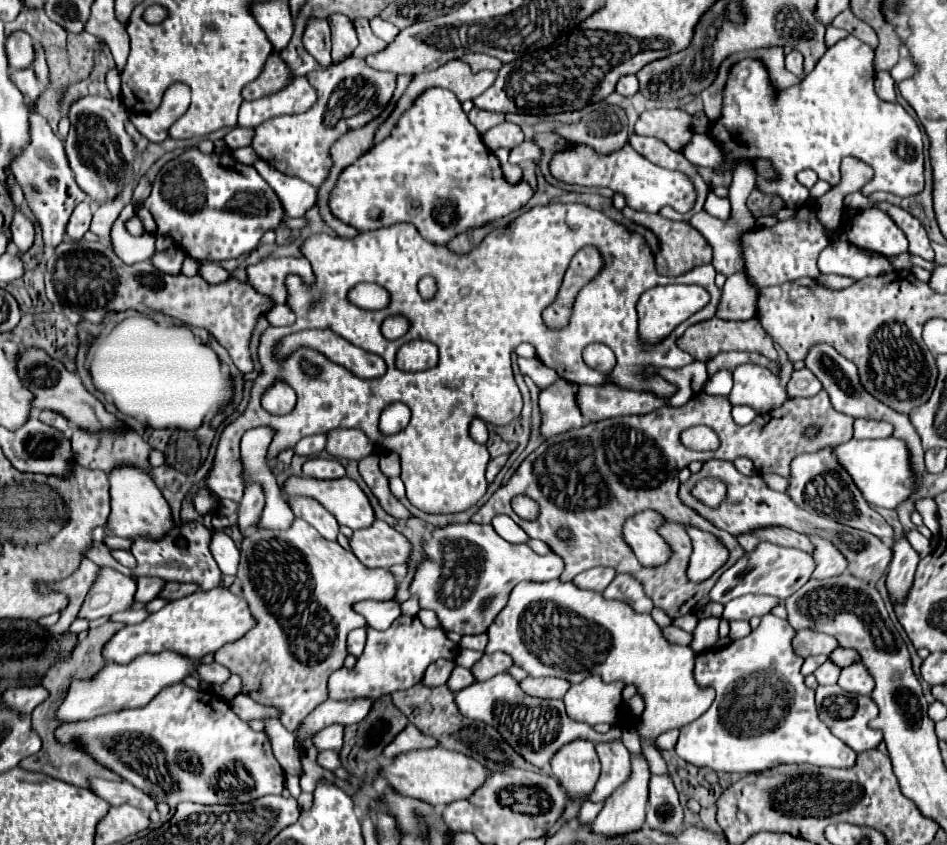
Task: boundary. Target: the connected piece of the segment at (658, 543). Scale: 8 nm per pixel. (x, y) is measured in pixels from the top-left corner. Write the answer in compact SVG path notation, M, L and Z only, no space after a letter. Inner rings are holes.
M654 511L638 513L624 525L626 543L630 543L638 561L645 567L654 567L660 565L662 561L668 561L670 549L664 543L664 539L656 533L660 525L662 517Z

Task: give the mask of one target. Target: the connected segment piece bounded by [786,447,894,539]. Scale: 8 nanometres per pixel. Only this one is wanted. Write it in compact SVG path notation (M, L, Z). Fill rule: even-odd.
M832 447L822 449L818 453L810 453L810 455L798 455L790 465L786 493L800 509L806 509L808 513L826 515L832 521L868 531L880 539L892 539L894 535L892 527L864 501L862 493L858 493L856 485L850 481L850 475L838 465L838 461L834 461Z

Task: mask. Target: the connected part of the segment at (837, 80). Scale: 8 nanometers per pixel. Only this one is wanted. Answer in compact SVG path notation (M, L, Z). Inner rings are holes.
M848 35L846 39L832 45L826 55L818 61L814 69L807 74L798 85L786 89L774 89L768 69L760 59L742 59L730 67L726 87L722 91L722 115L718 121L710 125L710 139L722 149L724 161L720 169L696 167L700 177L714 187L730 187L734 169L738 165L748 165L756 169L760 159L772 165L774 177L766 179L756 173L756 189L764 195L780 197L784 207L796 209L806 199L806 189L796 181L796 173L802 169L815 171L818 178L828 181L830 185L840 183L840 161L846 155L858 157L874 169L874 177L870 183L862 187L862 195L870 195L874 191L894 193L898 197L910 197L922 191L924 187L924 145L922 131L916 121L902 109L898 103L882 101L874 93L874 49L856 37Z

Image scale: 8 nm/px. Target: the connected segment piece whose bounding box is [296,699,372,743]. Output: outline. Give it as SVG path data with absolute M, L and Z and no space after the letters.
M328 699L320 703L298 727L298 743L306 741L306 737L314 737L320 733L324 727L330 725L352 725L360 723L366 713L370 711L372 699L370 701L334 701Z

